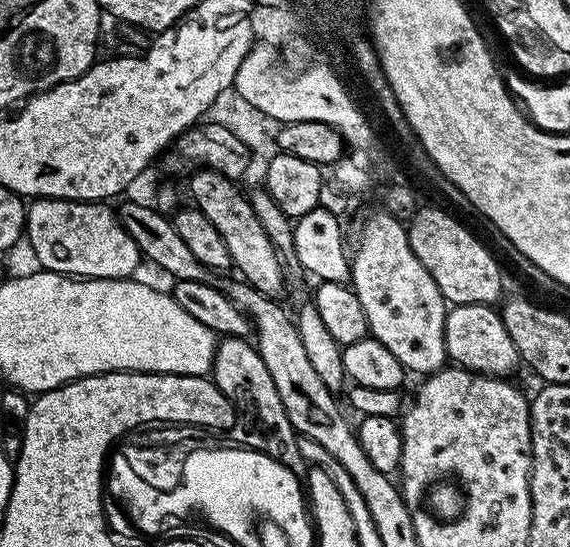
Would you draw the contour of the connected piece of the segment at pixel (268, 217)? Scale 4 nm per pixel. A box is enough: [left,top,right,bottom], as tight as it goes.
[203,86,306,281]

